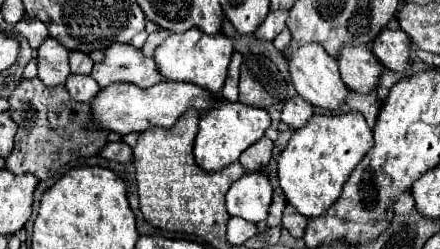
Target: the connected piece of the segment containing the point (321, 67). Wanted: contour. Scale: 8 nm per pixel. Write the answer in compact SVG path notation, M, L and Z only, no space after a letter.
M306 44L302 48L290 50L288 66L290 66L290 76L292 76L292 82L294 82L296 92L302 98L306 98L310 104L334 112L334 110L338 110L346 102L348 88L346 88L346 84L340 78L336 58L328 56L324 52L324 48L320 48L320 44Z

